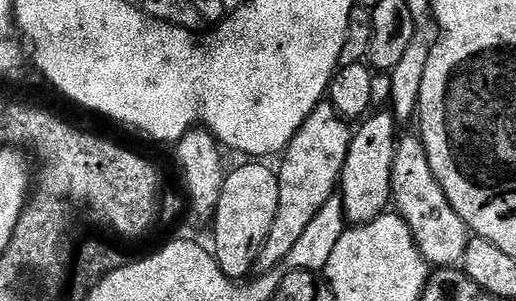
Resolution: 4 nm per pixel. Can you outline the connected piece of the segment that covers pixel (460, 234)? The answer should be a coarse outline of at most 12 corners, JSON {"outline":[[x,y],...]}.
{"outline":[[398,139],[394,209],[423,259],[458,267],[469,231],[453,212],[423,140]]}

